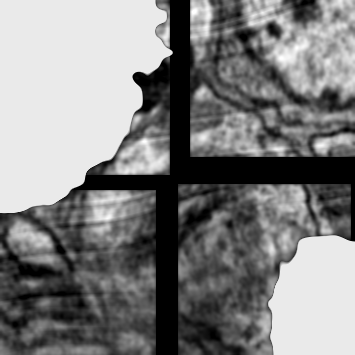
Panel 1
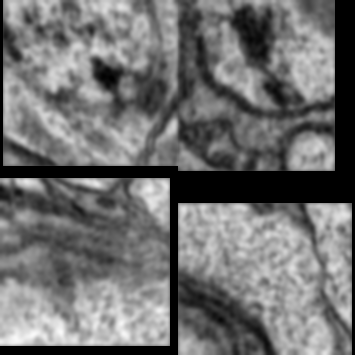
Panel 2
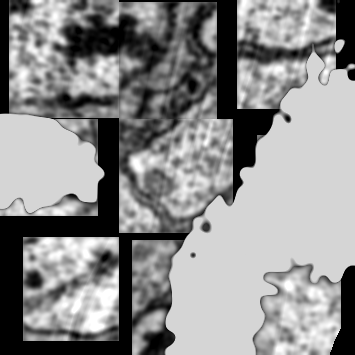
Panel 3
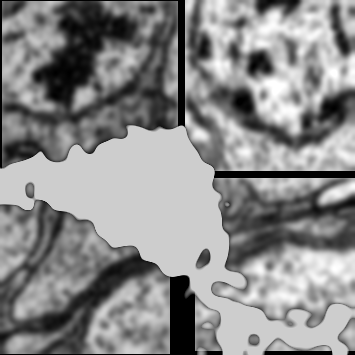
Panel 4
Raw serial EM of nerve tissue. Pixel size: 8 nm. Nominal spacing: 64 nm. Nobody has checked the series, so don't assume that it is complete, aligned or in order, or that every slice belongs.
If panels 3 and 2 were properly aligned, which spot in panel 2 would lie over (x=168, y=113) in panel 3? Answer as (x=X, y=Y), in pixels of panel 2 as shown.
(x=216, y=159)

